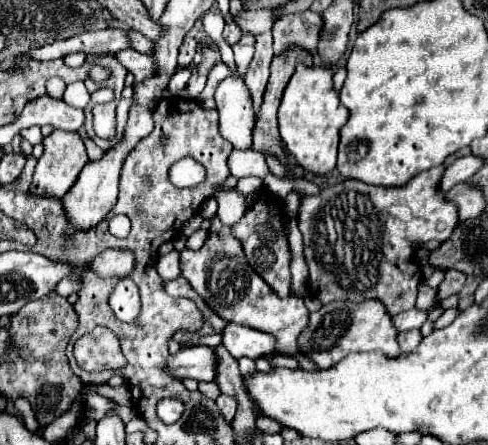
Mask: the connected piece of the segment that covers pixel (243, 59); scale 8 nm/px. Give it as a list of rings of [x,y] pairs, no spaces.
[[[250,33],[242,35],[242,39],[236,45],[232,45],[232,51],[234,51],[236,71],[238,71],[238,75],[244,75],[252,61],[252,55],[254,55],[254,35],[250,35]]]

